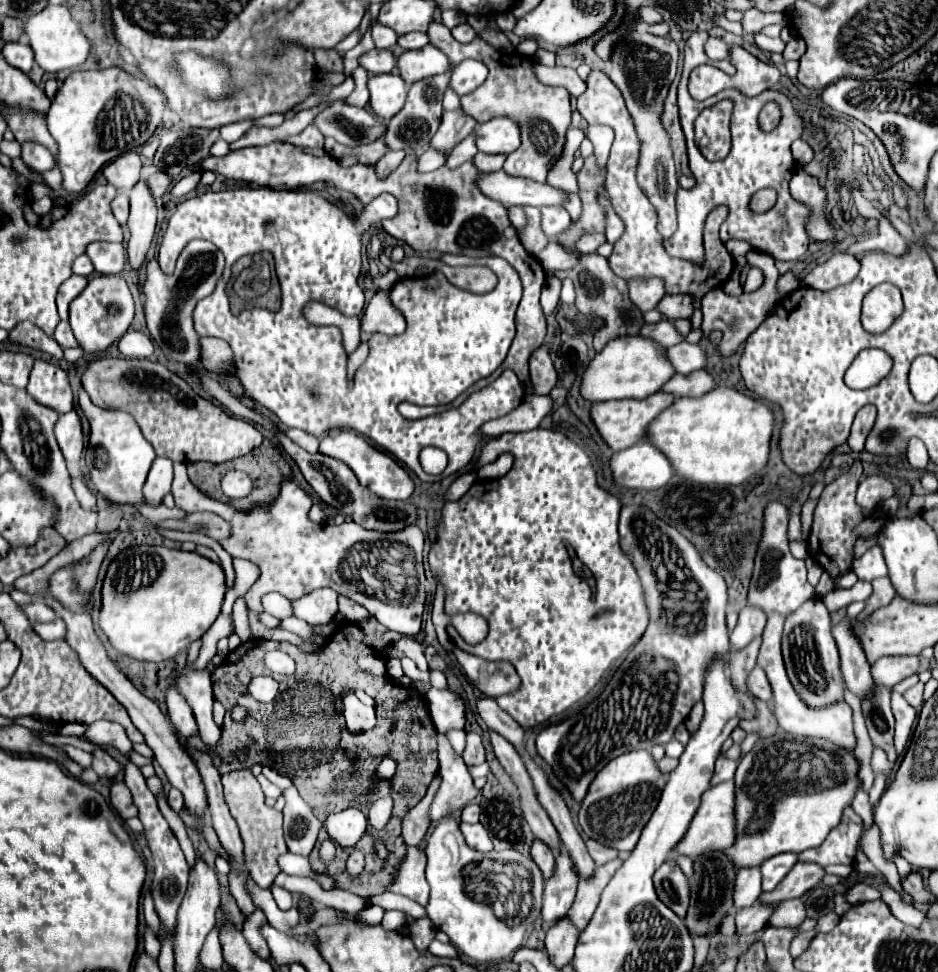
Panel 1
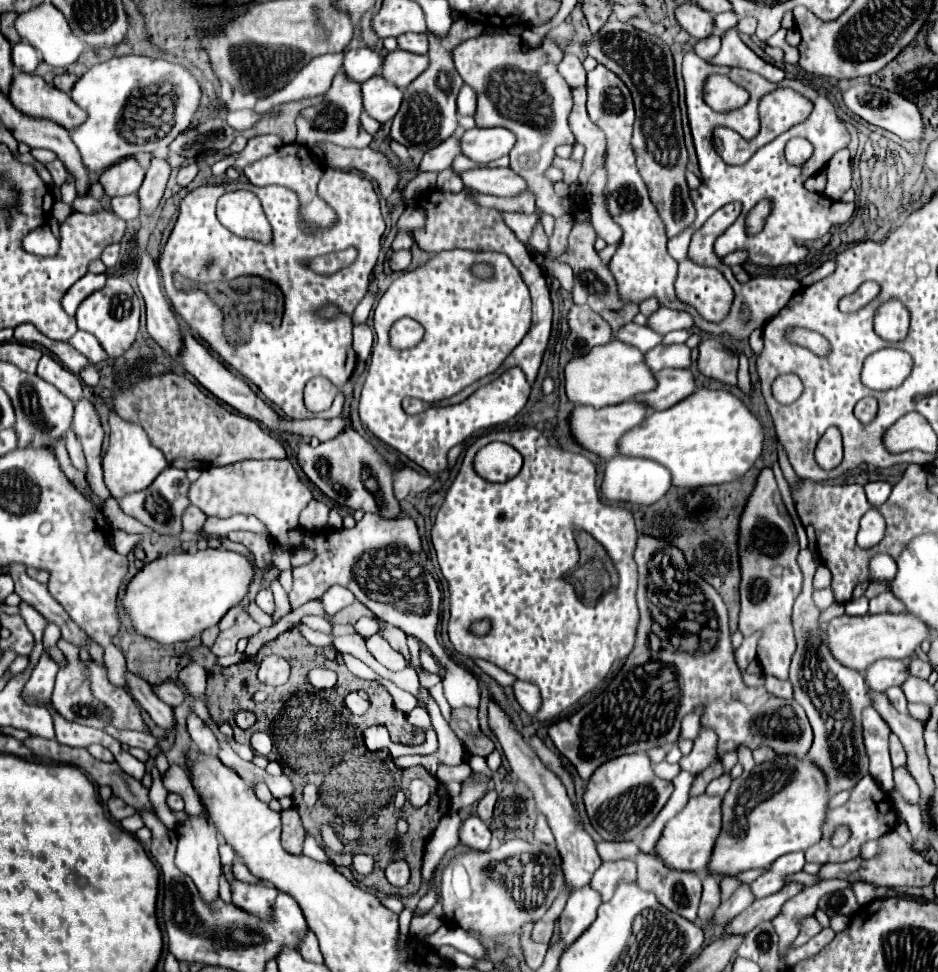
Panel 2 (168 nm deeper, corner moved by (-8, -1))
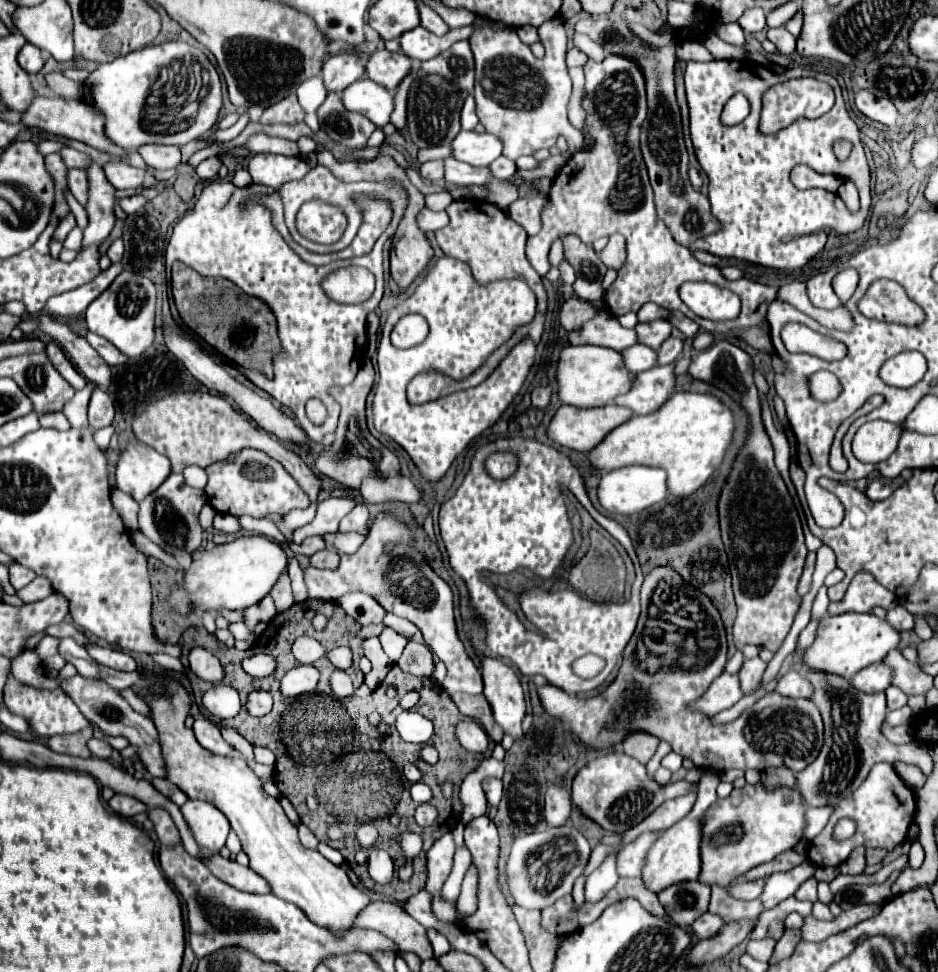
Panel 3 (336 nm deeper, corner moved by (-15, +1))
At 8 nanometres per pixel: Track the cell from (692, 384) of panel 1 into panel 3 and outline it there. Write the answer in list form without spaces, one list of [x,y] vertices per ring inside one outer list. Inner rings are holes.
[[[675,362],[667,366],[655,366],[651,370],[645,370],[643,374],[637,374],[635,386],[627,394],[615,398],[615,404],[631,408],[635,410],[635,414],[649,414],[659,410],[659,406],[663,406],[671,398],[675,384]]]

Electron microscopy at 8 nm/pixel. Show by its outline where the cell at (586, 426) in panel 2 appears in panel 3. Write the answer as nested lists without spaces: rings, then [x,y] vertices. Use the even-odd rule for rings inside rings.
[[[609,404],[609,406],[601,406],[601,408],[577,408],[577,406],[561,406],[557,410],[557,414],[553,416],[547,436],[571,450],[579,450],[579,452],[591,452],[595,446],[599,446],[603,442],[603,438],[615,430],[617,426],[621,426],[623,422],[627,422],[633,416],[633,412],[629,408],[617,406],[617,404]]]

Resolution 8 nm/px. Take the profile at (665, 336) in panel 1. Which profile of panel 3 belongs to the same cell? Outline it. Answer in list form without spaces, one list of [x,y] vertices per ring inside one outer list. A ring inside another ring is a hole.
[[[599,310],[597,318],[587,322],[587,326],[583,326],[583,330],[569,332],[569,342],[571,344],[607,346],[607,348],[613,348],[613,350],[621,352],[621,350],[627,350],[627,348],[635,346],[639,340],[637,340],[635,330],[623,328],[611,312]]]

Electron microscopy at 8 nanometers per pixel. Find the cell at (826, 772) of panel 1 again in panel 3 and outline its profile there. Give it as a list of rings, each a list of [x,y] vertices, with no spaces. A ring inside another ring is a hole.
[[[757,782],[745,784],[741,790],[733,790],[725,800],[715,802],[715,806],[711,806],[711,814],[707,814],[699,880],[709,886],[729,886],[751,868],[771,862],[785,850],[793,850],[807,826],[805,812],[807,804],[803,802],[799,788],[779,786],[775,790],[765,790],[763,782]]]

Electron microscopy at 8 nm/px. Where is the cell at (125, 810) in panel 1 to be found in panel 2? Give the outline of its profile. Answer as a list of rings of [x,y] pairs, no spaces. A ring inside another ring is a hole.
[[[112,796],[112,798],[108,800],[108,812],[110,812],[110,816],[112,816],[116,822],[120,822],[120,820],[126,818],[126,816],[136,814],[136,810],[134,810],[132,806],[128,806],[124,800],[120,800],[118,796]]]

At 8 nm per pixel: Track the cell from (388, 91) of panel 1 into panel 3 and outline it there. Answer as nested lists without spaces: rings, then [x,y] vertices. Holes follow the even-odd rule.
[[[369,78],[353,82],[343,92],[343,102],[347,110],[367,116],[375,126],[385,126],[395,108],[393,94]]]

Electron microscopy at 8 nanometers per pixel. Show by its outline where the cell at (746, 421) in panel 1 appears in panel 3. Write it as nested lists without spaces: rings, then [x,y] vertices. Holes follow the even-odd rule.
[[[675,392],[667,406],[631,422],[607,436],[599,450],[591,450],[591,464],[597,470],[611,470],[629,464],[647,464],[667,470],[667,488],[675,496],[693,494],[721,466],[733,440],[733,412],[713,394]]]

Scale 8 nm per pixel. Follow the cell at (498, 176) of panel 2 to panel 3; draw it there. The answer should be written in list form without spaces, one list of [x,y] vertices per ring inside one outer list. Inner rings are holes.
[[[445,158],[445,180],[457,184],[457,186],[469,186],[469,184],[487,184],[493,178],[491,168],[481,166],[469,166],[455,158]]]

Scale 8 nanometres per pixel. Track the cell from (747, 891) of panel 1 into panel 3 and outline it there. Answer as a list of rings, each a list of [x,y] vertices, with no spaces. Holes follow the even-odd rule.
[[[705,912],[699,920],[695,920],[693,924],[691,924],[691,932],[697,936],[697,938],[711,938],[711,936],[715,936],[719,930],[721,930],[721,926],[723,926],[725,922],[723,922],[723,918],[721,916],[711,916],[711,912]]]

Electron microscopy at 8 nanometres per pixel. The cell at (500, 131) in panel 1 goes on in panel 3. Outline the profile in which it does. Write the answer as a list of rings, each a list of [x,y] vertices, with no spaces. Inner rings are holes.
[[[461,130],[457,138],[451,142],[451,146],[453,146],[453,158],[467,162],[471,166],[489,166],[503,152],[501,138],[489,132],[477,134],[475,130],[471,132]]]

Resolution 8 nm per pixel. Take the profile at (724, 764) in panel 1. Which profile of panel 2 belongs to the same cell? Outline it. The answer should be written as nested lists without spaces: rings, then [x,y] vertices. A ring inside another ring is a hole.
[[[720,776],[720,778],[712,780],[708,784],[708,788],[706,788],[706,794],[708,796],[724,796],[728,792],[728,788],[730,788],[730,782],[732,782],[730,776]]]

